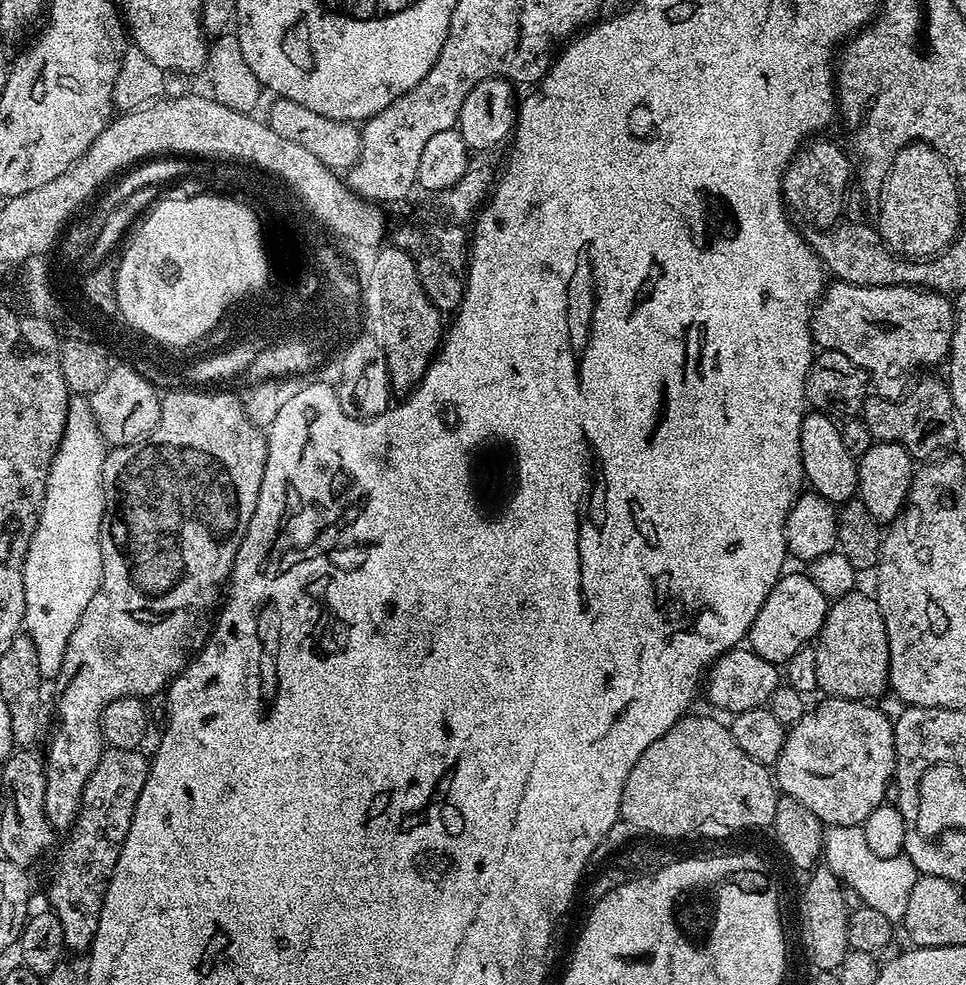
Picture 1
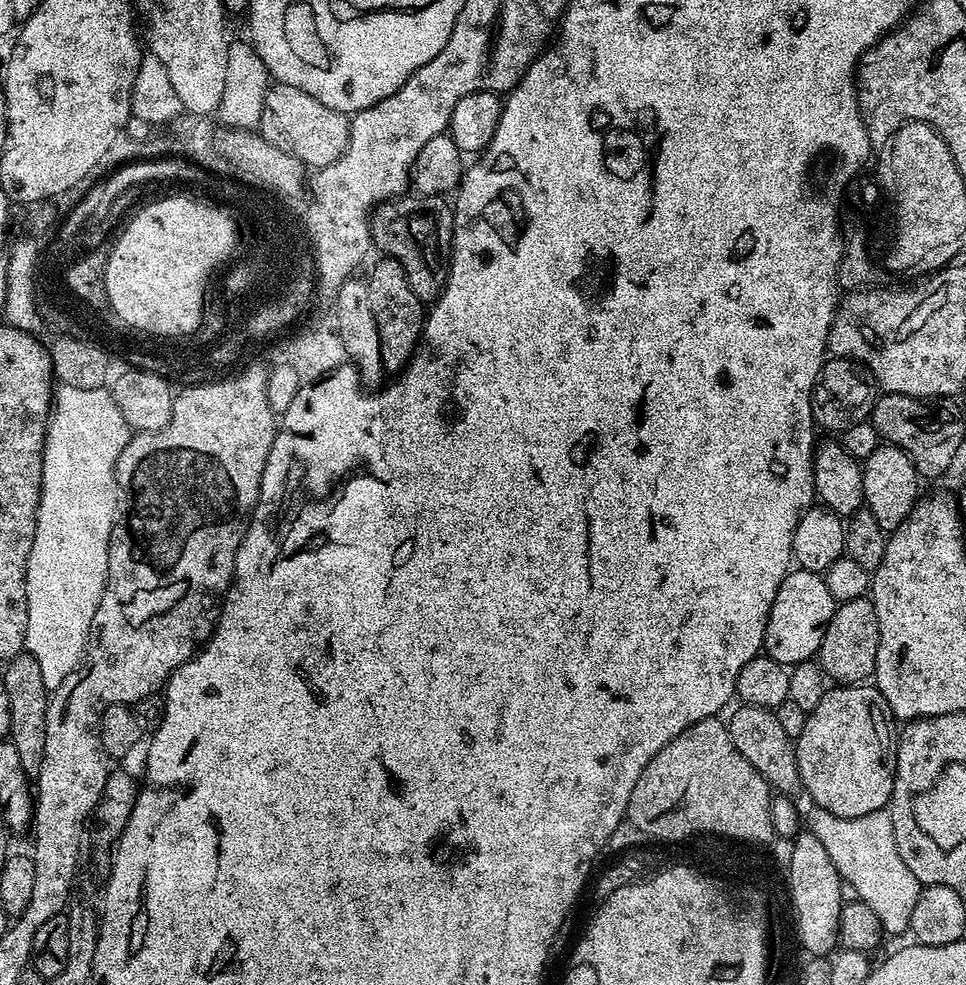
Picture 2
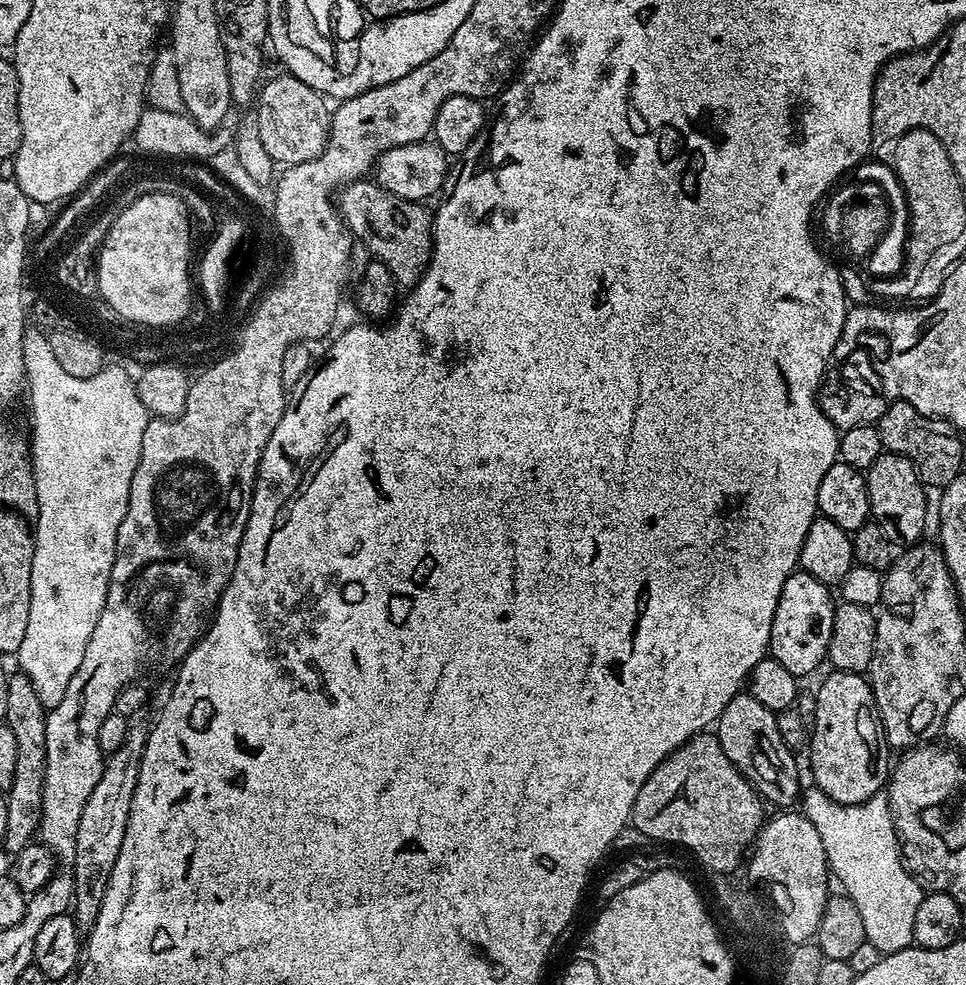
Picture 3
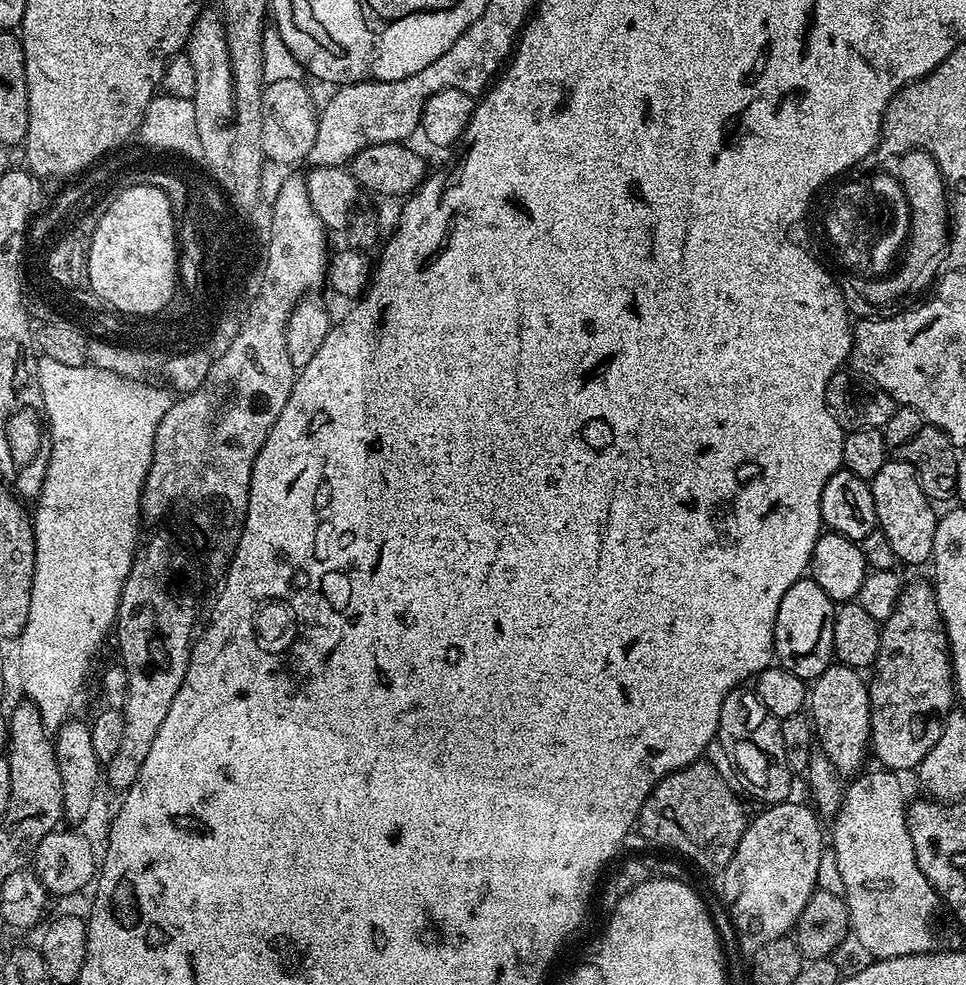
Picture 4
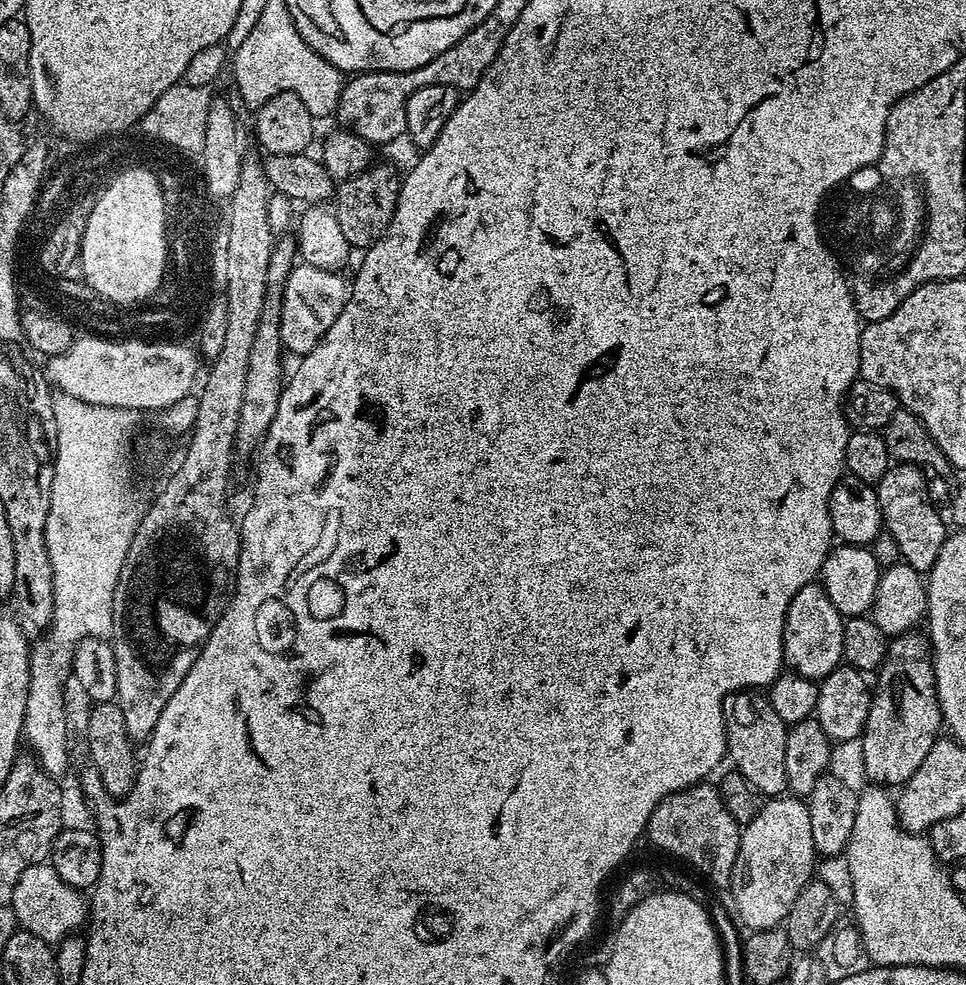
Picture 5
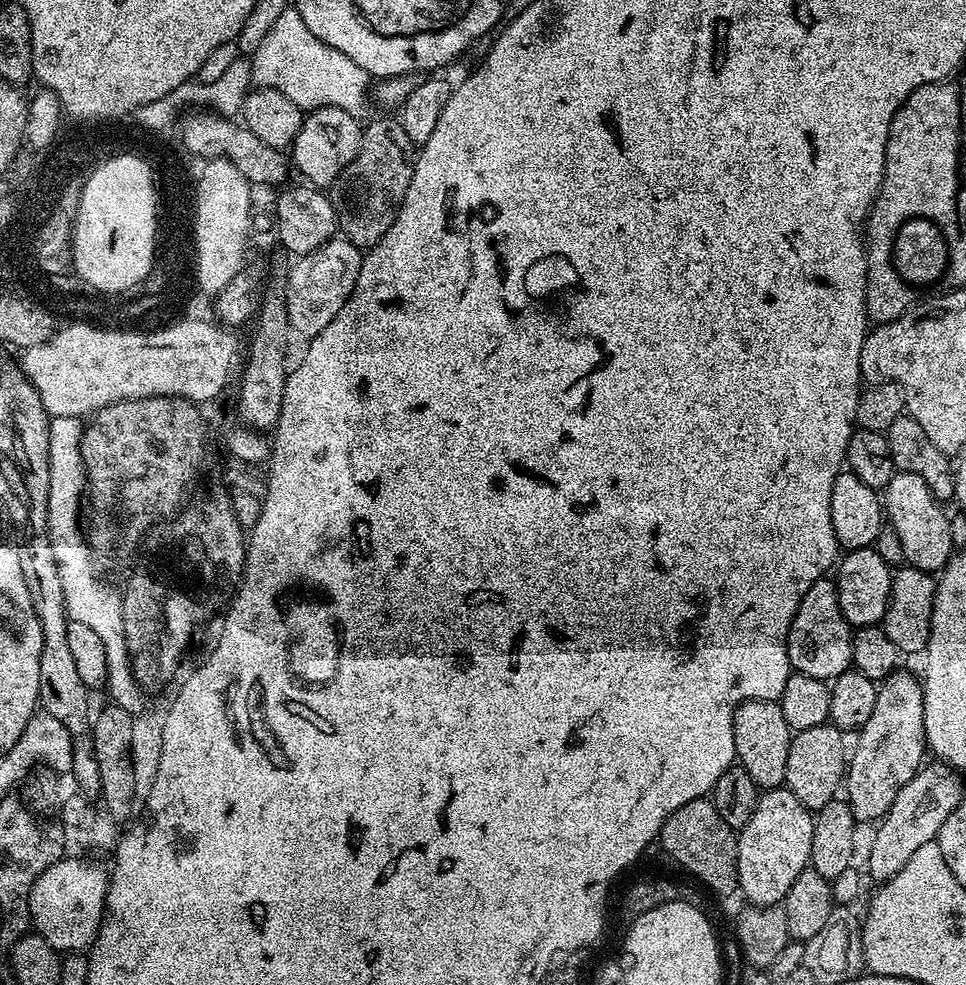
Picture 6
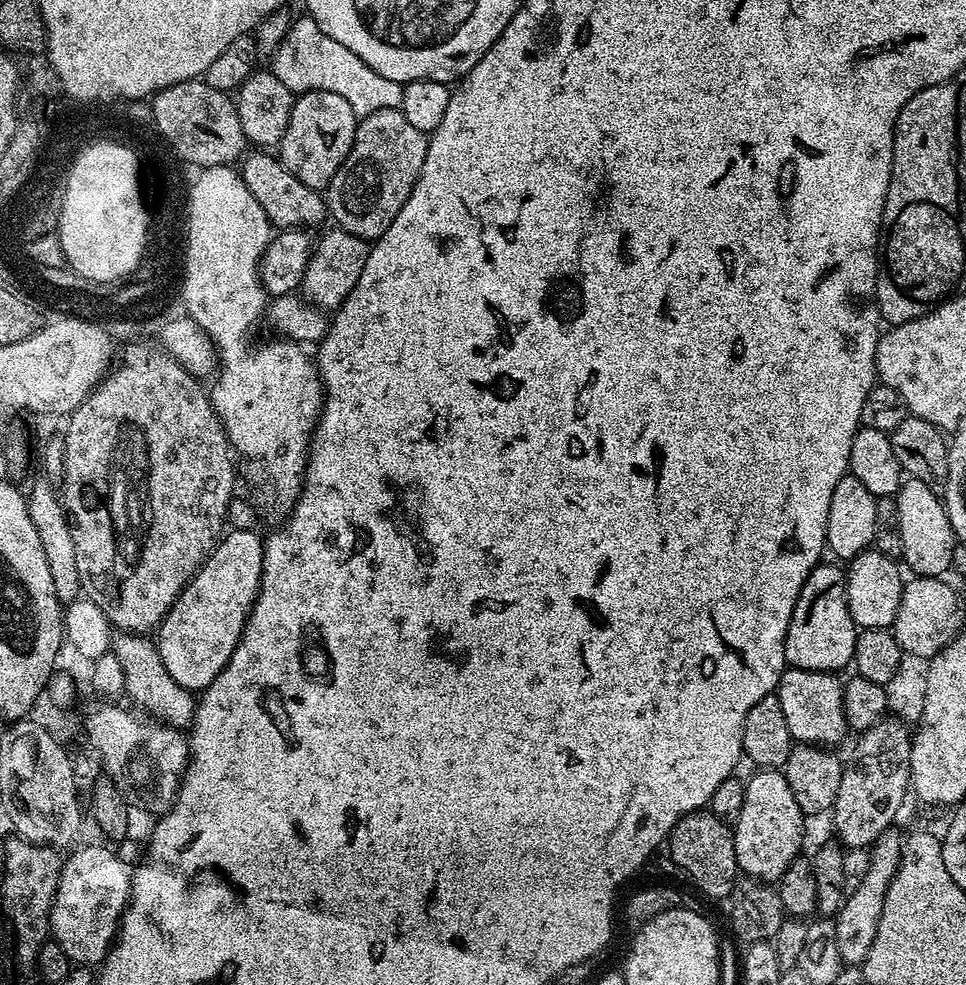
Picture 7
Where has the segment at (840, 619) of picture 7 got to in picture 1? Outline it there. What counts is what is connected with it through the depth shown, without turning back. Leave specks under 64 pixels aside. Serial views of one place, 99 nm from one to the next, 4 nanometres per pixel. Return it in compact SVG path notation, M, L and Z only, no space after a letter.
M803 571L790 572L781 575L774 590L766 594L766 602L762 602L762 610L758 610L746 637L747 647L754 654L777 666L783 666L791 656L798 654L800 648L809 647L815 641L830 603L807 574Z

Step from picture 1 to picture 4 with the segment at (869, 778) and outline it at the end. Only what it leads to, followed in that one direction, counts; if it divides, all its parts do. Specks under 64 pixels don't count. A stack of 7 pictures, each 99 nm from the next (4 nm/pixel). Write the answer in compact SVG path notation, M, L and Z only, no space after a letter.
M833 662L829 664L810 688L810 716L814 721L814 732L821 746L825 748L830 762L838 772L855 773L864 760L864 752L869 751L872 738L870 726L870 687L867 679L863 680L861 673L845 664Z

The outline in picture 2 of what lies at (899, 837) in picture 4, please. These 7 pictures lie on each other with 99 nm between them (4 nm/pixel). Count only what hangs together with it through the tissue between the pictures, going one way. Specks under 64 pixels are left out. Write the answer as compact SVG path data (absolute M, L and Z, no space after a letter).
M812 806L809 809L808 816L806 812L807 831L816 836L822 846L826 846L826 854L830 854L830 862L834 862L841 881L854 888L856 899L870 906L870 910L874 910L885 934L891 937L900 936L904 932L905 935L909 931L908 923L918 895L918 885L914 874L910 874L910 866L906 866L906 862L902 862L902 854L896 852L891 815L881 810L874 814L862 814L862 818L838 818L825 808Z

